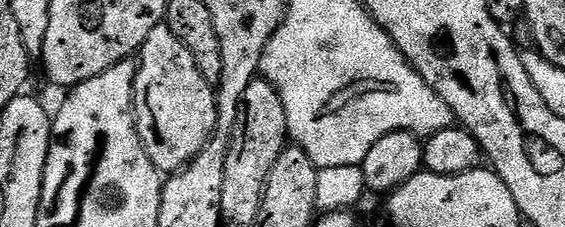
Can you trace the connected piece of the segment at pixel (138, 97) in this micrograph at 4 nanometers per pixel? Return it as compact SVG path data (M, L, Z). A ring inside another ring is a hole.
M166 22L159 23L157 29L149 33L145 45L137 52L137 62L139 71L135 74L135 128L149 161L153 161L157 170L161 173L180 171L193 161L193 157L197 157L197 153L201 153L201 149L205 149L205 145L215 134L216 88L209 81L205 81L201 69L197 69L197 61L193 61L193 53L189 53L189 49L181 45L177 33L173 33L173 29L169 29Z

